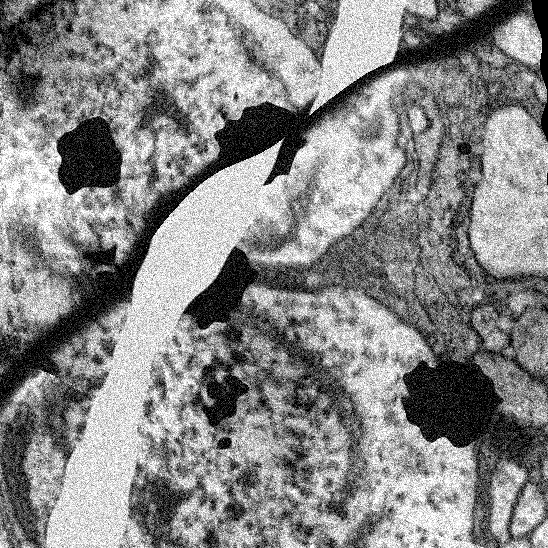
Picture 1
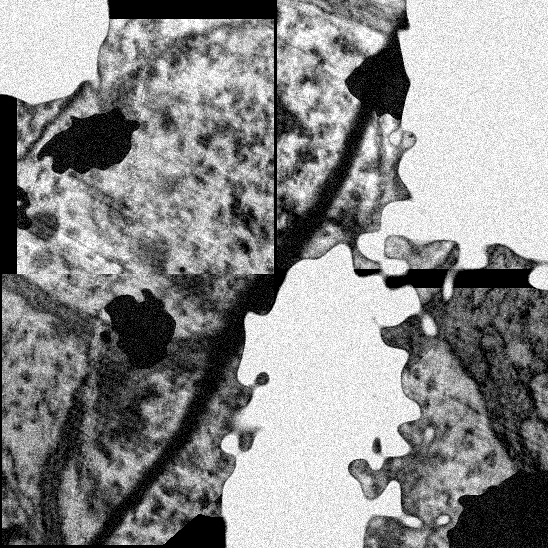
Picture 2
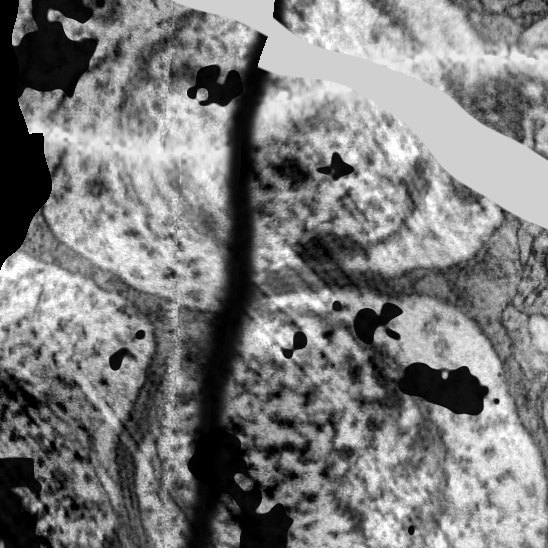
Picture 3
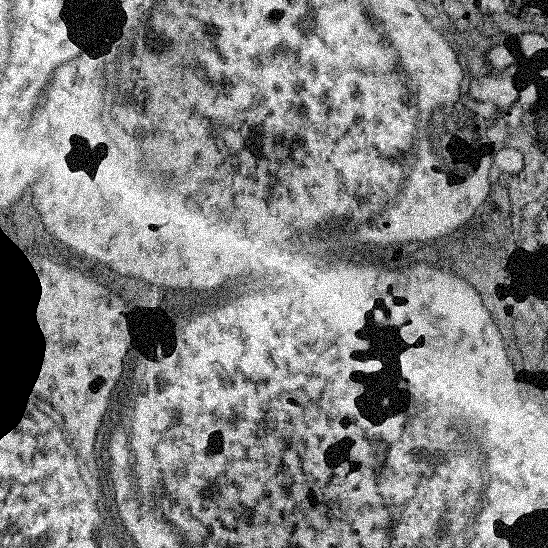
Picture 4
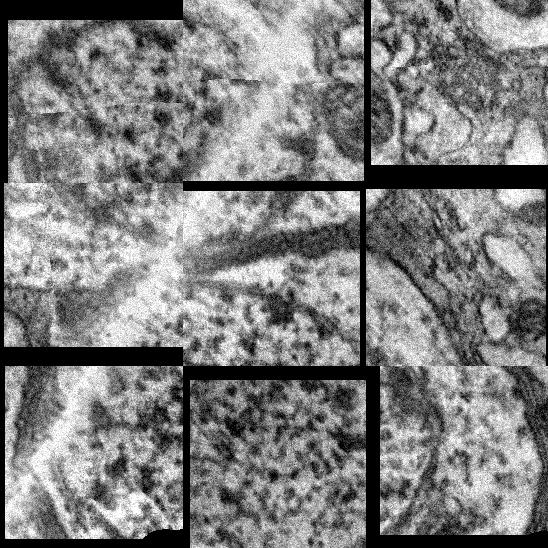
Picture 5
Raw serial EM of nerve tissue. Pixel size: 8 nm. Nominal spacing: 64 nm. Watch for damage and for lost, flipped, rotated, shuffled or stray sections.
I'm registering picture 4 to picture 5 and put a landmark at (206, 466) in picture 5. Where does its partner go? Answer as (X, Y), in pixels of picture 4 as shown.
(271, 456)

